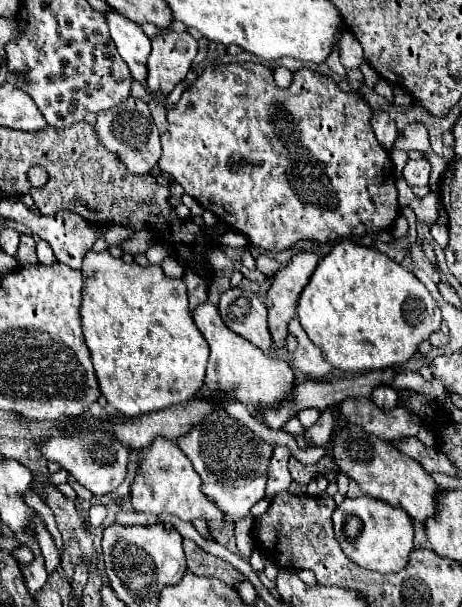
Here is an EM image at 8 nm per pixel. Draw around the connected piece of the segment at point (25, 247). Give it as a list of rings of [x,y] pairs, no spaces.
[[[22,235],[16,259],[20,261],[20,265],[36,265],[36,263],[38,263],[38,257],[36,257],[36,243],[34,243],[34,239],[32,239],[30,235]]]

